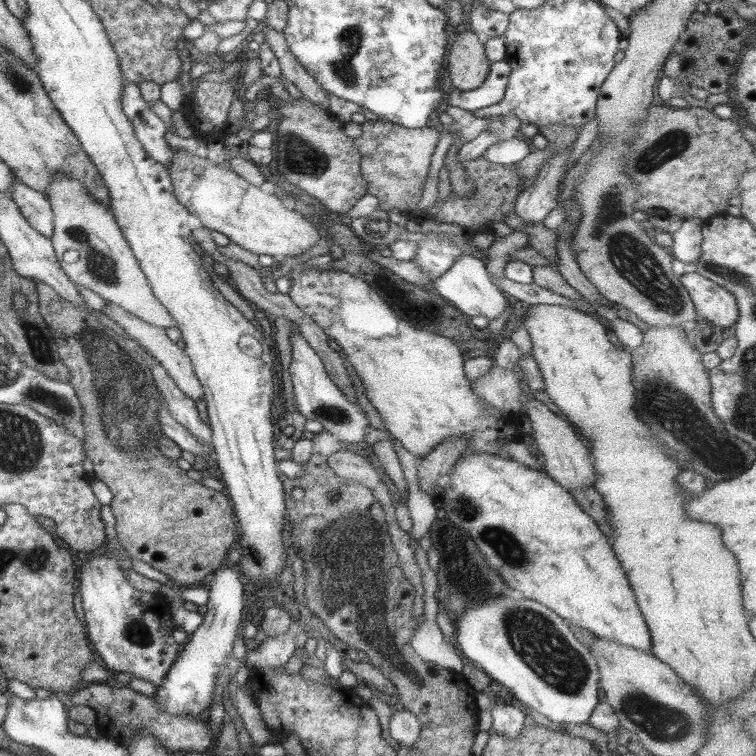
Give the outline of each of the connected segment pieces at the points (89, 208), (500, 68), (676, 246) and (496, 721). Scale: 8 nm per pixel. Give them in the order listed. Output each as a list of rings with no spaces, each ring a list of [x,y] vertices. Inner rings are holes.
[[[53,174],[48,182],[46,199],[50,204],[53,221],[52,235],[49,239],[60,267],[72,283],[91,290],[97,296],[111,302],[111,304],[115,304],[121,310],[130,312],[133,316],[139,317],[146,323],[162,329],[175,326],[174,320],[170,318],[167,311],[163,309],[163,305],[159,304],[157,298],[153,296],[147,284],[147,279],[143,276],[139,263],[133,256],[127,241],[123,238],[112,212],[103,203],[95,200],[95,197],[92,197],[77,179],[72,179],[65,176],[65,174]],[[68,250],[77,252],[75,262],[64,263],[61,261],[63,254]]]
[[[499,60],[499,62],[490,64],[487,74],[484,76],[485,80],[475,90],[463,92],[446,85],[445,105],[473,112],[473,110],[497,104],[505,94],[509,72],[509,65],[503,60]]]
[[[700,218],[685,219],[681,227],[672,234],[673,243],[668,250],[673,258],[683,262],[687,268],[693,268],[701,254],[702,222]]]
[[[496,700],[490,706],[492,725],[490,732],[499,733],[505,739],[513,740],[524,725],[525,712],[513,701]]]

